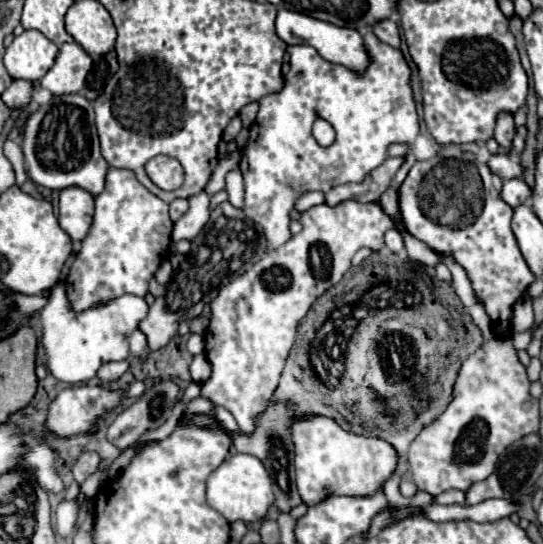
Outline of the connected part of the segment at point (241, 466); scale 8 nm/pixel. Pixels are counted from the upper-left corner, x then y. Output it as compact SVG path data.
M249 454L229 456L207 480L207 504L227 518L227 522L257 522L267 516L267 510L273 506L275 494L271 490L271 478L265 466Z

